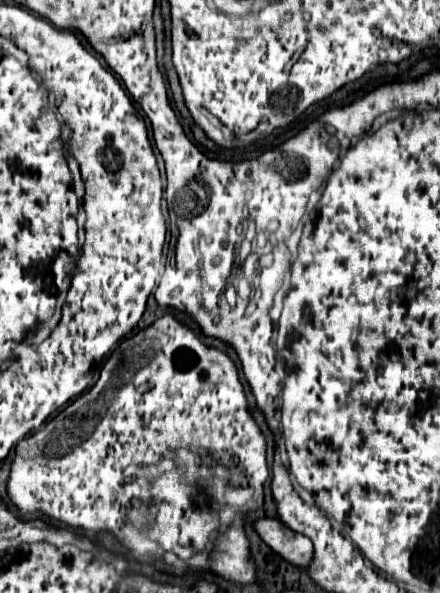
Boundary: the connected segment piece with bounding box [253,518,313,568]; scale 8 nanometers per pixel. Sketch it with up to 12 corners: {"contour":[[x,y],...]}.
{"contour":[[273,518],[253,522],[261,540],[287,562],[305,568],[311,540]]}

